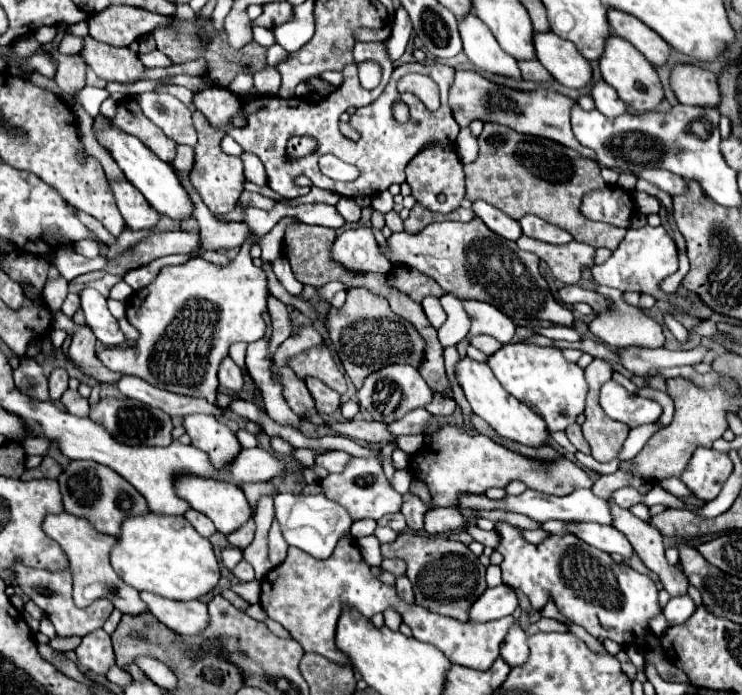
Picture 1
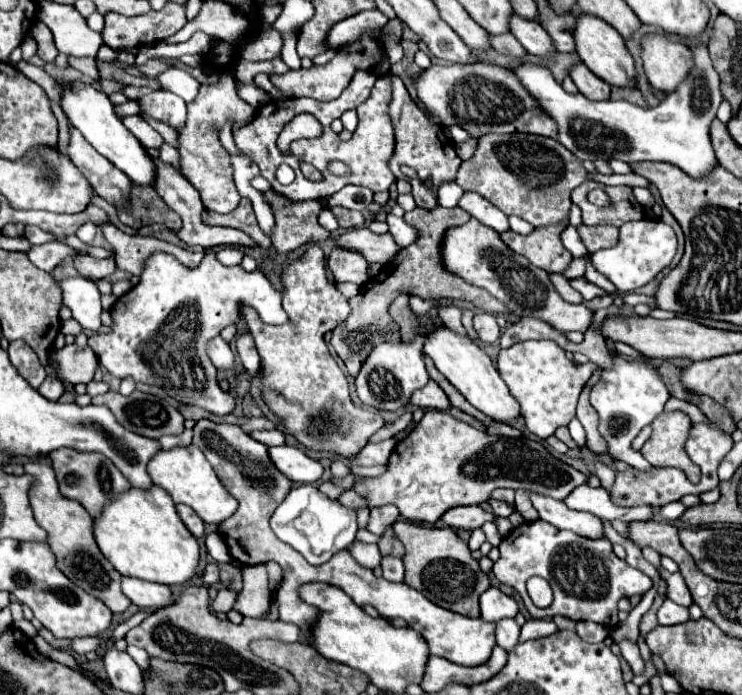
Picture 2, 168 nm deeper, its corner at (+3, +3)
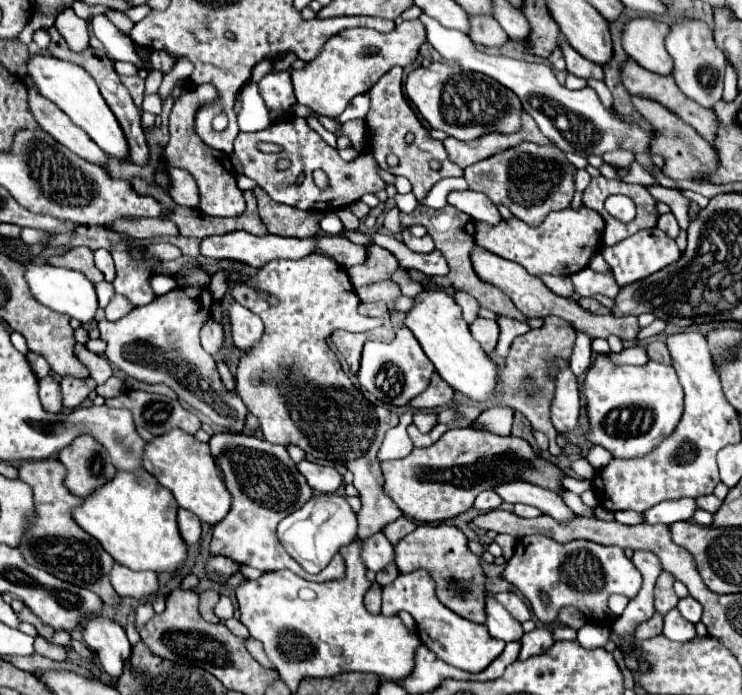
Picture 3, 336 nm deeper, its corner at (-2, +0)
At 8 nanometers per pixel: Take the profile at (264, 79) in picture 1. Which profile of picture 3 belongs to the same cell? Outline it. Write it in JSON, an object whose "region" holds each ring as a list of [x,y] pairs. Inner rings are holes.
{"region":[[[419,19],[403,21],[391,33],[379,33],[373,29],[341,31],[325,43],[321,55],[309,61],[305,69],[293,71],[293,89],[297,103],[307,105],[319,115],[339,117],[355,95],[367,93],[391,67],[413,65],[423,41],[425,27]]]}

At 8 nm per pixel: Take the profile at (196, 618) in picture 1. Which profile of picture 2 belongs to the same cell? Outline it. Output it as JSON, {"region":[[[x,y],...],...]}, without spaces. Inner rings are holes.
{"region":[[[122,576],[122,592],[132,604],[140,608],[164,608],[174,600],[168,586],[128,576]]]}

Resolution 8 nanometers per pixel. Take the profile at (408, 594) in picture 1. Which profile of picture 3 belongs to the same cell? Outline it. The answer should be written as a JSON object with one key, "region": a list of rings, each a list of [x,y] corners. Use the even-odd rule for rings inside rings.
{"region":[[[375,533],[373,537],[367,537],[363,541],[363,553],[361,555],[363,555],[365,567],[375,571],[375,573],[385,569],[387,565],[395,563],[393,545],[387,541],[387,537],[383,533]]]}

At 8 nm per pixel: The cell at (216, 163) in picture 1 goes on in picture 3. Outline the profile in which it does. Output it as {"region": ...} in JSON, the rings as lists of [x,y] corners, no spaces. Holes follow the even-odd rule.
{"region":[[[199,85],[193,91],[175,99],[175,105],[169,115],[171,139],[165,147],[161,161],[165,163],[165,167],[179,167],[191,173],[191,177],[197,181],[197,187],[199,187],[199,197],[201,197],[199,209],[203,213],[213,215],[213,217],[237,217],[245,211],[245,199],[243,199],[241,189],[237,187],[233,163],[229,155],[205,145],[201,137],[197,137],[195,133],[195,117],[197,117],[199,107],[203,103],[215,103],[217,99],[219,99],[219,91],[213,85]]]}

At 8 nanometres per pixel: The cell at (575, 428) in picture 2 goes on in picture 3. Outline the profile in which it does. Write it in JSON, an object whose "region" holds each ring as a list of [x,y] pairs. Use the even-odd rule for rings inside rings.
{"region":[[[579,459],[573,463],[573,471],[581,477],[581,479],[593,479],[595,477],[595,469],[587,459]]]}

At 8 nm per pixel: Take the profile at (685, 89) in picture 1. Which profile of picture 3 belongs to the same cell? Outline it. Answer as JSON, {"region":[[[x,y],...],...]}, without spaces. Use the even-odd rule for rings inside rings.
{"region":[[[633,19],[623,29],[623,49],[641,67],[653,73],[671,75],[673,57],[665,49],[667,33],[669,33],[669,25],[661,21]]]}

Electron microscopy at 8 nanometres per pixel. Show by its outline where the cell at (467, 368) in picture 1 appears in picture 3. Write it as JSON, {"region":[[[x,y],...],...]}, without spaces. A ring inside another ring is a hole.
{"region":[[[423,291],[415,299],[415,307],[407,313],[407,329],[415,335],[425,355],[435,365],[435,371],[455,389],[477,403],[489,403],[495,397],[499,365],[483,351],[469,333],[469,325],[461,317],[461,307],[443,291]]]}

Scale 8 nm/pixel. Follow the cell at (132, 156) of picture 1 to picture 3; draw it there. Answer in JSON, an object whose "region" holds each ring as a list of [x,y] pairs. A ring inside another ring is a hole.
{"region":[[[35,55],[29,61],[27,71],[33,77],[33,81],[37,83],[39,93],[43,97],[47,97],[49,101],[53,101],[63,113],[67,113],[69,119],[77,127],[81,127],[109,157],[115,157],[119,161],[129,161],[129,143],[125,139],[125,133],[123,133],[119,121],[115,119],[113,111],[109,109],[109,105],[101,97],[95,79],[85,69],[77,67],[75,63],[55,59],[55,57]]]}

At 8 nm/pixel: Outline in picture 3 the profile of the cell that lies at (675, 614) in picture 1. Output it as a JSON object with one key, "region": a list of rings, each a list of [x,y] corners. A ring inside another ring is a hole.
{"region":[[[671,609],[665,615],[663,635],[673,641],[691,641],[695,637],[695,625],[691,621],[685,621],[685,617],[681,617],[679,609]]]}

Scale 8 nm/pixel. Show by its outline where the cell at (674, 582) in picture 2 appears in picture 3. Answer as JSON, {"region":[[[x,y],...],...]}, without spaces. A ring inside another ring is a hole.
{"region":[[[683,597],[683,599],[679,599],[679,603],[677,603],[677,609],[681,611],[681,615],[687,619],[687,621],[691,621],[691,623],[699,623],[699,619],[701,619],[701,605],[699,605],[699,601],[693,601],[693,597]]]}

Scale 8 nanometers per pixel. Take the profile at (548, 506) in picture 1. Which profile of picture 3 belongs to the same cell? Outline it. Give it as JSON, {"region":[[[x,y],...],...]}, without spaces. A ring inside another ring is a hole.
{"region":[[[675,499],[675,501],[659,503],[659,505],[643,511],[641,515],[643,515],[645,523],[673,525],[677,521],[689,521],[695,509],[697,509],[695,499]]]}

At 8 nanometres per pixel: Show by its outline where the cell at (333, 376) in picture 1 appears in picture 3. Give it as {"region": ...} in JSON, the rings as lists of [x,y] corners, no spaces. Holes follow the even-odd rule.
{"region":[[[309,253],[309,257],[301,257],[297,261],[281,261],[281,259],[269,261],[259,269],[255,277],[243,281],[241,285],[235,285],[231,289],[231,295],[239,305],[257,313],[261,321],[265,323],[265,333],[261,341],[255,345],[255,349],[251,349],[249,353],[241,357],[237,375],[235,375],[237,395],[243,399],[247,409],[253,415],[257,415],[259,427],[265,439],[271,443],[279,443],[279,445],[295,443],[311,459],[327,459],[327,461],[345,465],[355,477],[353,485],[359,489],[361,503],[363,503],[361,511],[357,513],[357,521],[359,521],[357,537],[365,539],[371,533],[383,531],[389,523],[393,523],[395,519],[403,515],[401,509],[383,493],[381,467],[377,461],[377,451],[381,447],[383,435],[387,429],[399,423],[399,415],[387,405],[369,403],[361,395],[361,391],[351,383],[351,379],[345,375],[339,359],[327,345],[327,337],[337,329],[365,332],[381,325],[381,321],[363,317],[357,313],[359,297],[349,281],[347,269],[337,265],[331,257],[323,253]],[[259,291],[273,293],[279,299],[279,303],[269,305],[259,295]]]}

